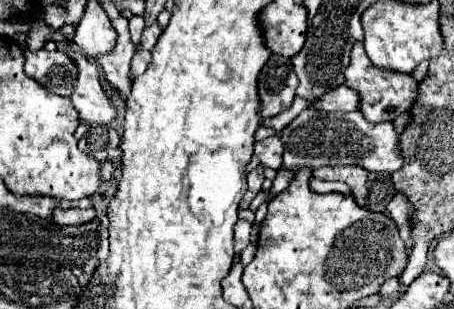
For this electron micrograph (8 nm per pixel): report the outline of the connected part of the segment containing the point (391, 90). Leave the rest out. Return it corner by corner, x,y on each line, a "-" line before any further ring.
362,41
354,43
350,53
350,65
344,71
344,77
346,77
346,85
360,93
360,111
368,121
374,121
374,123
392,121
400,113
408,111
416,101
418,81
408,73
394,73
390,69
378,69
376,65
372,65
372,61
366,57

